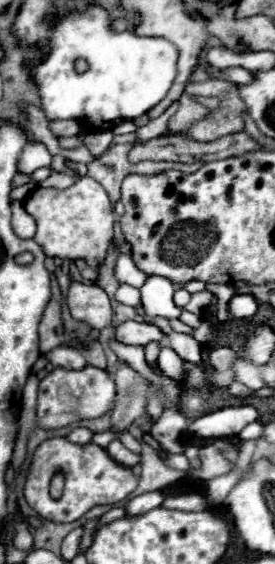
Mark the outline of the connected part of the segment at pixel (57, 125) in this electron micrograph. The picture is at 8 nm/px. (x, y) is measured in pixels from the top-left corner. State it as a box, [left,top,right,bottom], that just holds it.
[50,120,80,136]

